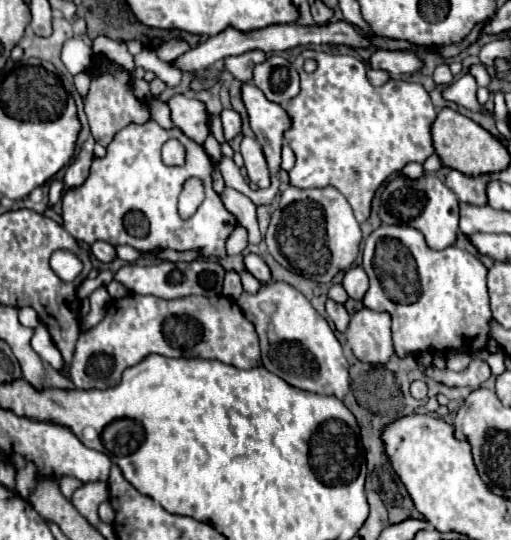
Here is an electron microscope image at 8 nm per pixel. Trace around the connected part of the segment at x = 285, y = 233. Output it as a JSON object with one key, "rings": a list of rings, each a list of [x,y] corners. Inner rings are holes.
{"rings":[[[288,186],[280,194],[278,210],[266,232],[268,252],[288,270],[300,272],[316,282],[330,282],[338,272],[346,272],[358,256],[362,232],[348,200],[332,186],[320,190],[300,190]],[[330,234],[330,244],[328,244]]]}

